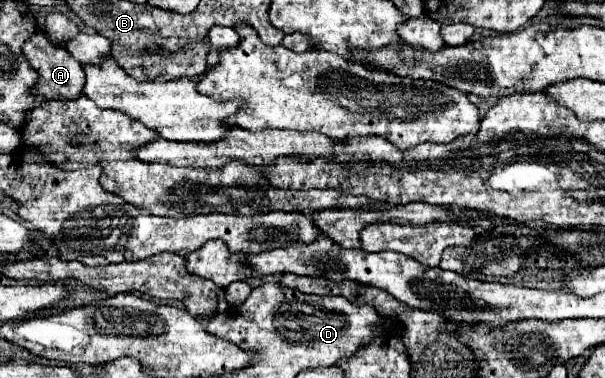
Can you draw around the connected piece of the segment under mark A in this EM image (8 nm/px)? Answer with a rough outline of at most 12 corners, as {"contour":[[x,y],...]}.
{"contour":[[42,27],[24,43],[40,79],[32,93],[78,99],[82,65]]}

